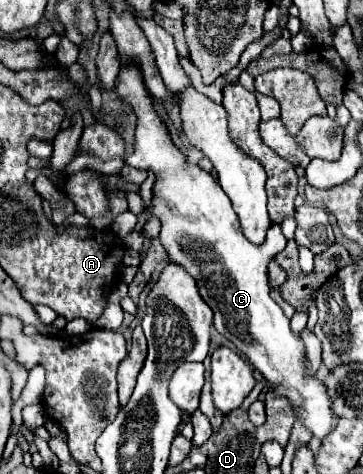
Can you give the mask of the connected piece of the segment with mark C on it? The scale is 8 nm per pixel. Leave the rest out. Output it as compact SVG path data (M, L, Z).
M151 97L149 111L143 111L147 115L135 113L135 149L125 163L135 169L153 171L155 175L149 213L161 221L159 241L167 251L169 261L181 265L197 281L203 301L215 315L215 329L225 335L269 383L281 383L277 393L287 397L297 417L315 437L323 439L337 423L337 417L331 411L331 399L317 377L305 375L305 345L301 337L291 333L289 319L271 299L267 281L269 259L287 245L281 227L273 225L267 233L267 241L259 247L247 241L241 233L237 213L221 185L199 165L189 163L173 145L169 129L163 119L159 119L153 103Z

